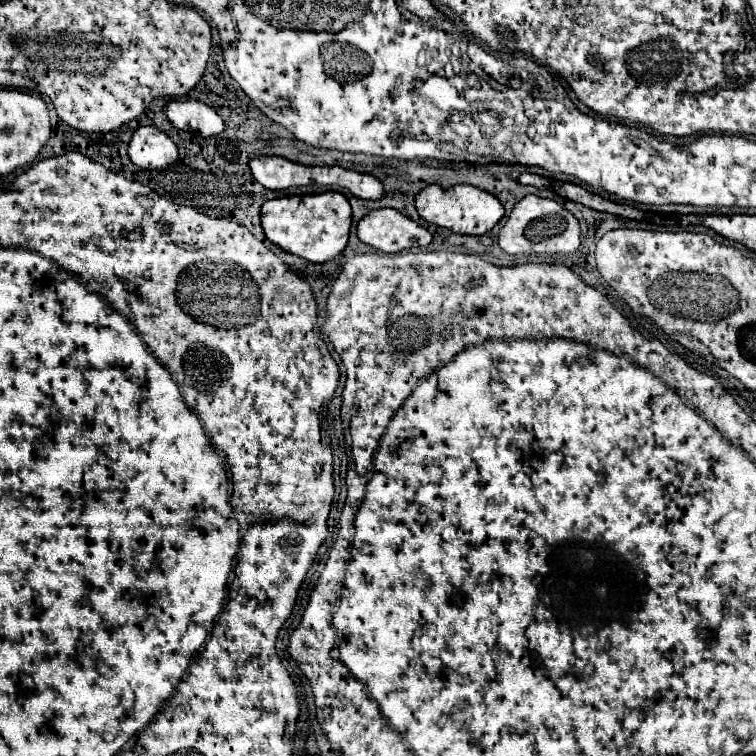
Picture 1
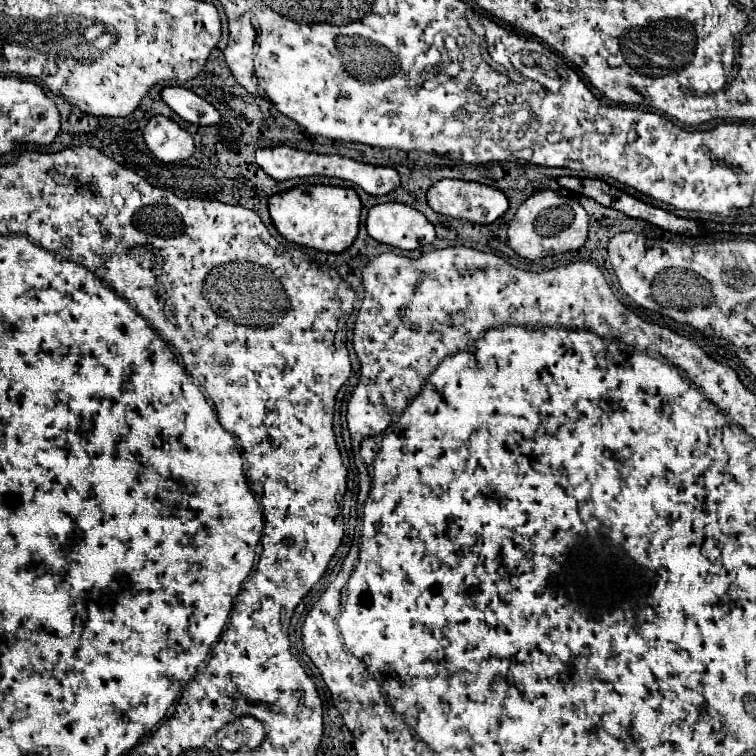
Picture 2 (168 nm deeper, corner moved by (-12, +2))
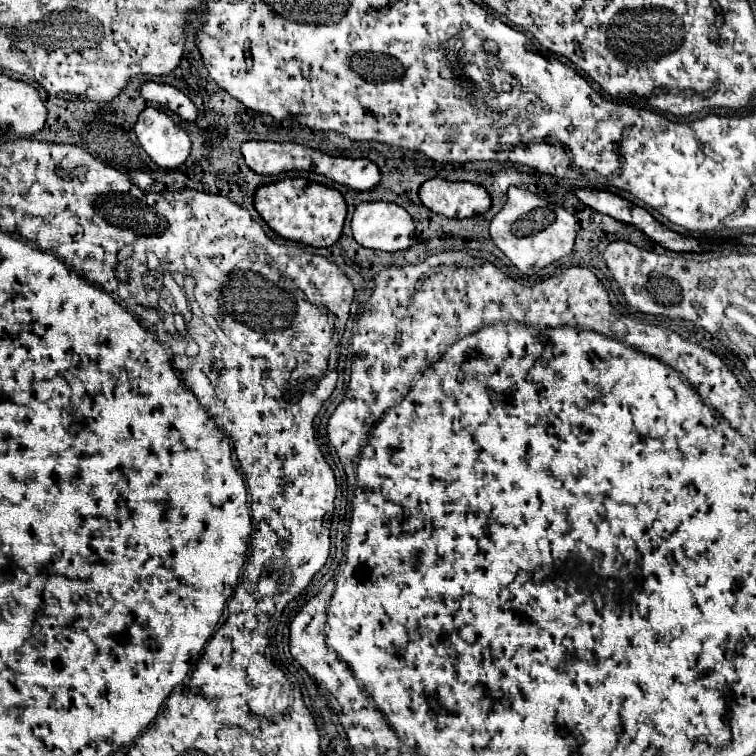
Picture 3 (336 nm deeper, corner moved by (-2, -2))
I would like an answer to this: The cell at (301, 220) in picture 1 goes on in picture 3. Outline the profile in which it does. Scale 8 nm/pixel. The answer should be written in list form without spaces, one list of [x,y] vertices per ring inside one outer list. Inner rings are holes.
[[[284,178],[260,186],[254,192],[254,208],[264,218],[264,222],[282,238],[314,248],[332,246],[340,238],[346,218],[344,196],[336,188],[328,188],[306,178]]]

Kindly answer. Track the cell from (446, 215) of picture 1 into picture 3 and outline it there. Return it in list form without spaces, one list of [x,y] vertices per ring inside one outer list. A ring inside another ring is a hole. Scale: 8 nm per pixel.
[[[430,178],[420,186],[420,200],[432,212],[446,218],[470,218],[490,208],[490,194],[474,182],[450,182]]]

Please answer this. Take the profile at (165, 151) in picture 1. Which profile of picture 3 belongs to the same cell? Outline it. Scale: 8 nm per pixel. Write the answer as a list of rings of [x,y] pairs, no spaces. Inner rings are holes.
[[[156,106],[140,112],[134,130],[140,146],[162,168],[178,168],[190,154],[188,134]]]

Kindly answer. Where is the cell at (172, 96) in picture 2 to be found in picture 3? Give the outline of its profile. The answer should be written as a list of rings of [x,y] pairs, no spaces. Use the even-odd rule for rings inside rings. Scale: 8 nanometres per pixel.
[[[144,82],[140,86],[140,94],[144,100],[148,102],[156,102],[162,108],[178,114],[184,120],[196,120],[198,112],[196,106],[192,104],[192,100],[188,96],[184,96],[178,88],[170,86],[170,84],[158,84],[158,82]]]

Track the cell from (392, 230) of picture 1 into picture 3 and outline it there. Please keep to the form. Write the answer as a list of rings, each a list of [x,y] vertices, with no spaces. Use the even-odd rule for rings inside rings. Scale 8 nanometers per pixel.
[[[362,202],[356,206],[356,212],[352,216],[352,234],[354,240],[372,250],[384,250],[384,252],[398,252],[404,248],[410,248],[416,242],[416,232],[414,232],[414,220],[410,214],[390,202]]]

